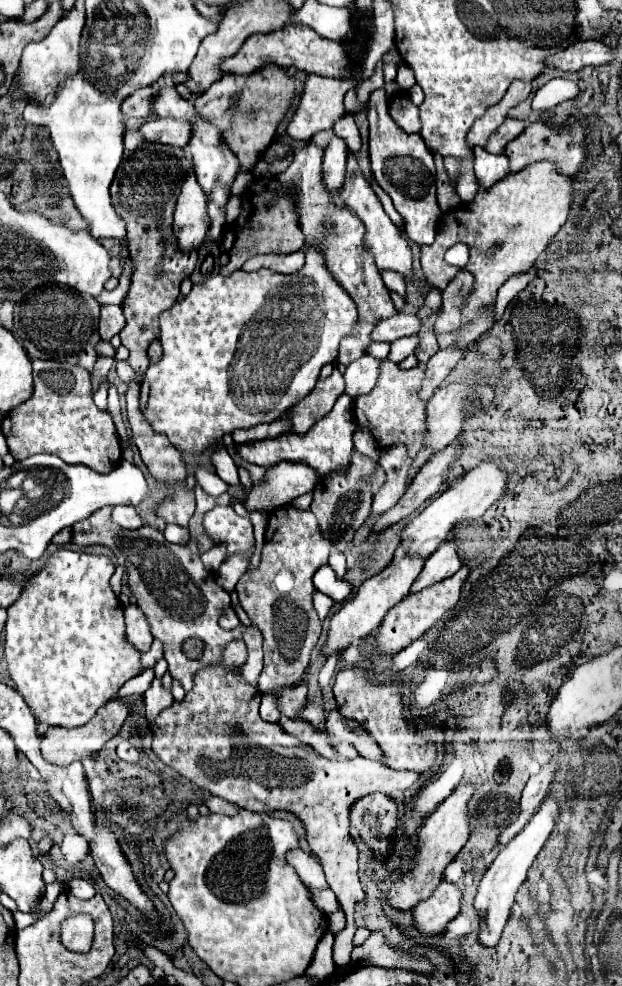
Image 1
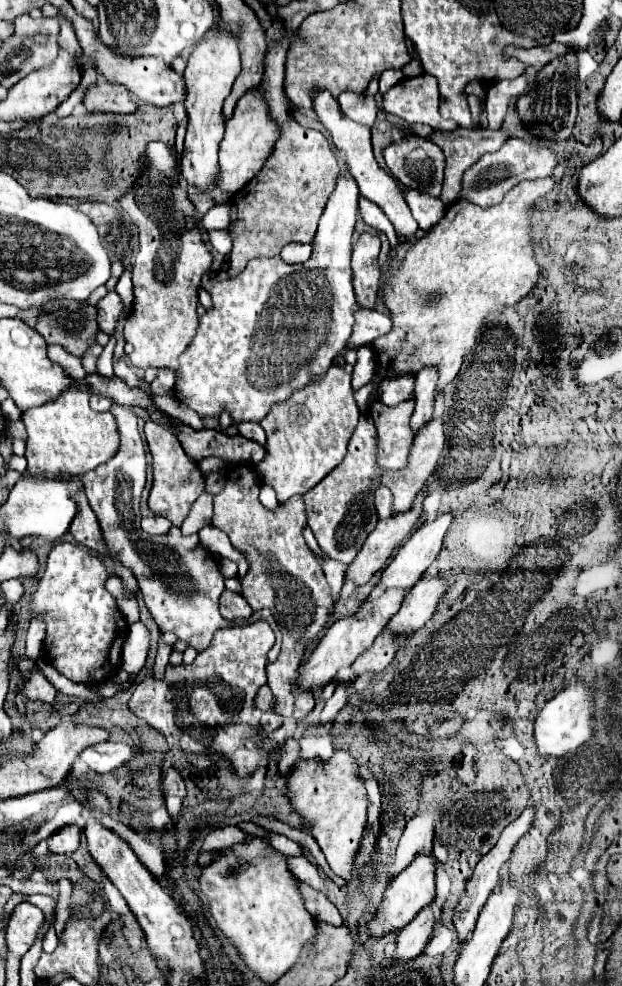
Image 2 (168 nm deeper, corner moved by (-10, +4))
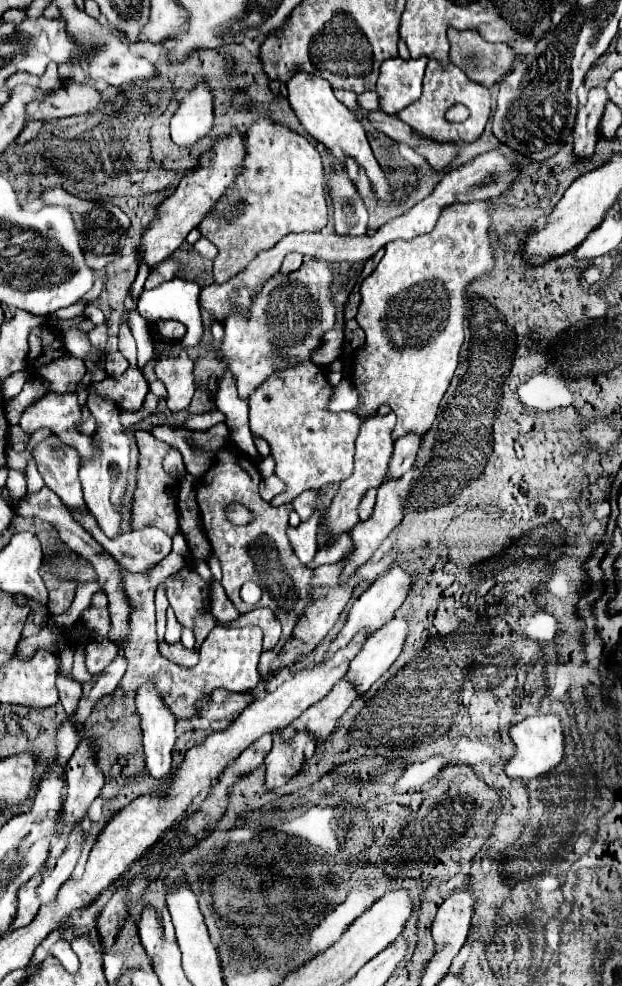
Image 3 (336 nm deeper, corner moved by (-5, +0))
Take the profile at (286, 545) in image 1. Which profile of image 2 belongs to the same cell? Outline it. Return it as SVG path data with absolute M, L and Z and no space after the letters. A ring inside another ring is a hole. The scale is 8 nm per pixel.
M236 466L226 476L226 488L214 496L214 516L212 524L224 530L236 550L240 550L250 568L242 578L242 594L252 610L268 608L272 610L276 624L282 632L282 650L276 662L266 666L268 686L274 692L274 712L284 718L302 720L312 708L312 692L294 690L294 680L298 680L298 668L304 662L304 652L310 642L326 628L332 616L332 596L322 572L320 562L308 548L304 540L306 504L302 496L292 496L288 502L280 504L278 510L266 510L258 500L260 478L250 466Z

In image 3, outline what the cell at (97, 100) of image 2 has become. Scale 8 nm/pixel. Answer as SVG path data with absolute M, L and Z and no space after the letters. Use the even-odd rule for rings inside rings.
M67 84L57 92L47 94L45 100L27 104L27 120L51 120L75 114L85 114L97 108L101 94L89 84Z

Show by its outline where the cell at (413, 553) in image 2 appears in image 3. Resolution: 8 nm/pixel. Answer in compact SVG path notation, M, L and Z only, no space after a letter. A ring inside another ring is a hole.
M399 566L389 568L379 580L375 580L375 582L353 602L353 606L351 606L351 610L349 610L349 614L347 614L345 626L343 626L341 632L335 636L335 640L331 642L331 646L329 646L329 650L325 652L325 658L323 658L323 660L327 660L329 656L333 656L339 648L347 646L359 632L363 632L363 634L373 634L373 632L377 632L379 628L383 628L383 626L393 618L395 610L403 604L407 592L409 592L409 572L407 572L405 568L399 568Z

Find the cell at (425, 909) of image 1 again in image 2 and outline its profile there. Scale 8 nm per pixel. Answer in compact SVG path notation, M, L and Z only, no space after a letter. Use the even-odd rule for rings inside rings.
M428 904L426 908L422 908L414 920L410 924L406 924L406 928L400 930L398 938L396 938L396 948L392 958L388 958L388 962L398 962L398 960L412 960L418 954L422 954L424 946L430 942L434 928L438 924L436 912L434 912L434 904Z

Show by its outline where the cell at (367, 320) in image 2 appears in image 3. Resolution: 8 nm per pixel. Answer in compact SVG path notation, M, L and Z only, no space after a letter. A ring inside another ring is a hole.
M333 328L323 336L323 342L313 350L313 364L331 364L343 352L343 328Z

